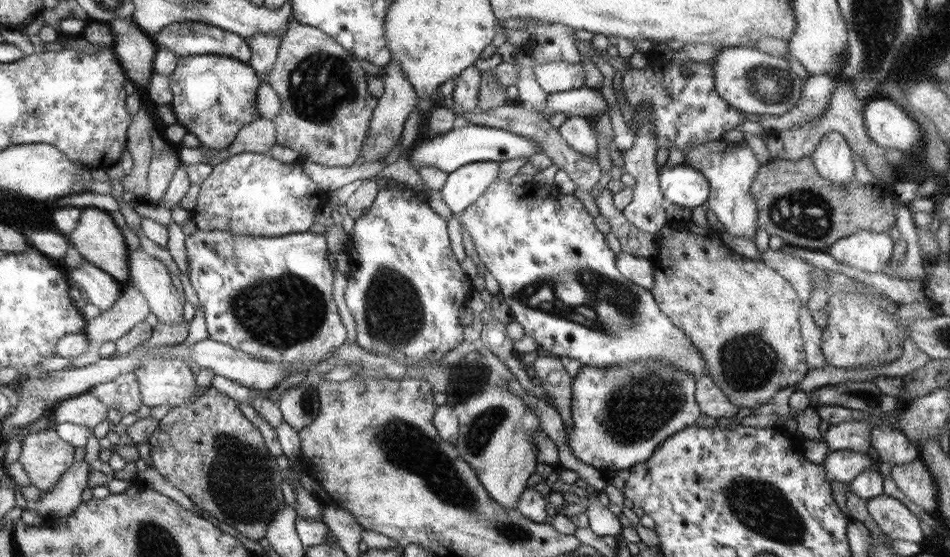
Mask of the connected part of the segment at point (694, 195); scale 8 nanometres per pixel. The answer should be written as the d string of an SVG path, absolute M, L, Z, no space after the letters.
M687 164L659 168L658 179L667 204L694 210L705 204L710 196L708 179Z

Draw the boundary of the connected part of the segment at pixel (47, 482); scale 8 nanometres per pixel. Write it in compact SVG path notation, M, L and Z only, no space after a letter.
M53 428L28 433L21 442L18 461L32 484L41 491L49 492L75 464L75 447L60 438Z

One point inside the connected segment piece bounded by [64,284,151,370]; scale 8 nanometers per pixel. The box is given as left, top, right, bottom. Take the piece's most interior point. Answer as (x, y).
(111, 325)

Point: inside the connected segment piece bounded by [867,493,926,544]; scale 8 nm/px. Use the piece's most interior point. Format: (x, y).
(895, 520)

